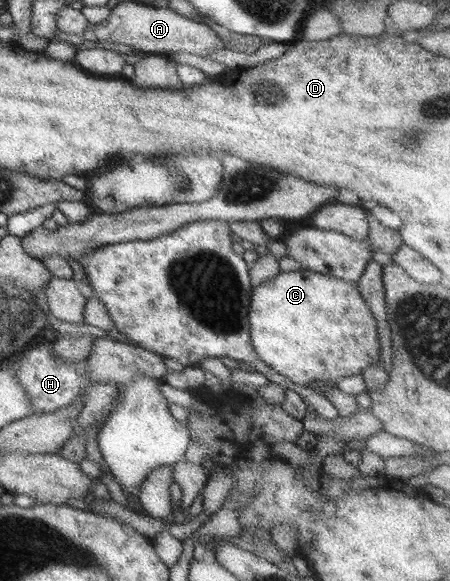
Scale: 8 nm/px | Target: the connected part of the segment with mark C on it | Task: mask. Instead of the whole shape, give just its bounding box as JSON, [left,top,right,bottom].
[249,270,382,386]

